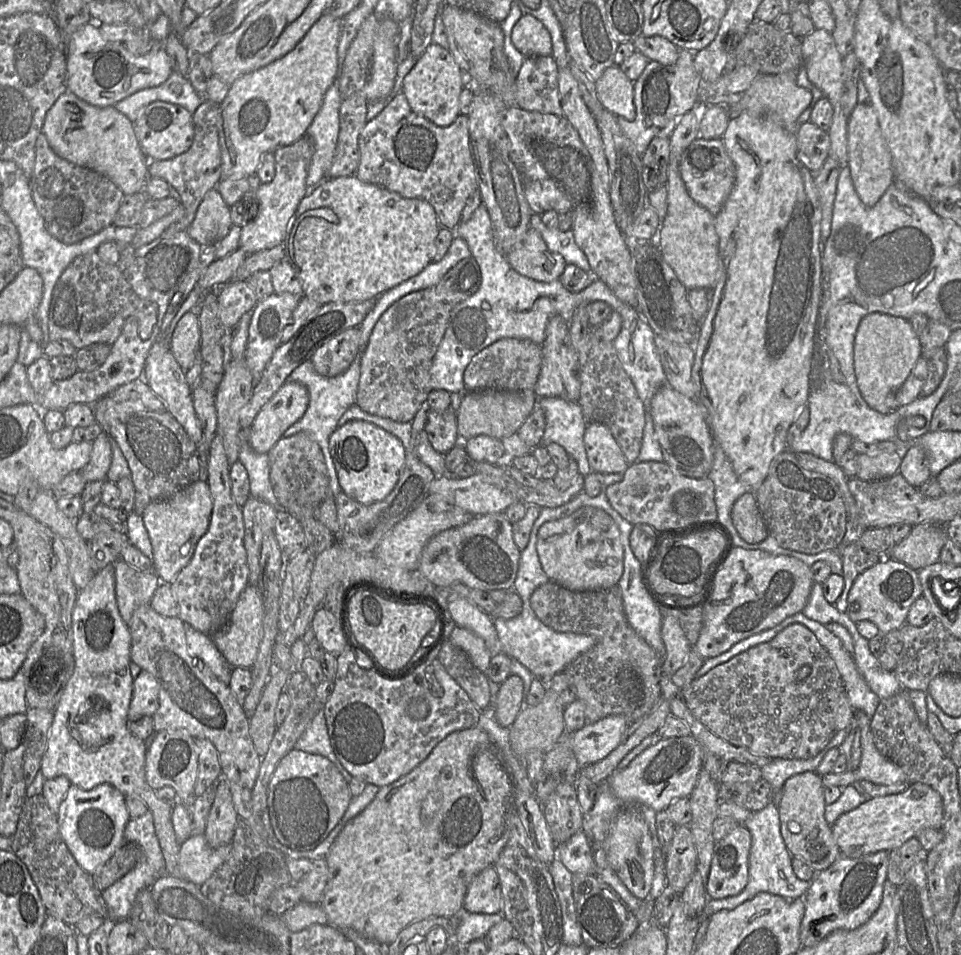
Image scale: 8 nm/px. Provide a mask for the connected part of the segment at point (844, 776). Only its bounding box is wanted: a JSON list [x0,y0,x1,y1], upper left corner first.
[822,712,907,788]

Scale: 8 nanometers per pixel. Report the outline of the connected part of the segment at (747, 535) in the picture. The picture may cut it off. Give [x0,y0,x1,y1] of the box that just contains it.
[731,491,769,544]

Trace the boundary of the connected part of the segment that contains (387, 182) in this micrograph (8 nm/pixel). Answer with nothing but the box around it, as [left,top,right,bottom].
[355,92,478,230]

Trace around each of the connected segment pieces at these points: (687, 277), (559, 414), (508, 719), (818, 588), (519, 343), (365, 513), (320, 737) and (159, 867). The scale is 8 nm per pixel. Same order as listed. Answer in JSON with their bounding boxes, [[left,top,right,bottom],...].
[[658,103,719,290],[535,397,592,475],[495,675,523,727],[802,583,858,634],[464,338,542,392],[335,406,436,553],[294,708,352,783],[101,810,167,921]]

